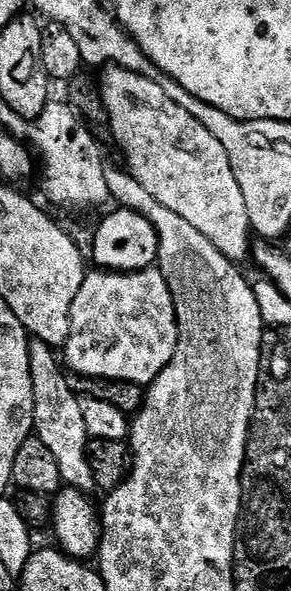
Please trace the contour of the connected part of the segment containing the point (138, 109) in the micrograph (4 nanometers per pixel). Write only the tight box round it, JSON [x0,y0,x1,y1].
[101,66,253,264]

